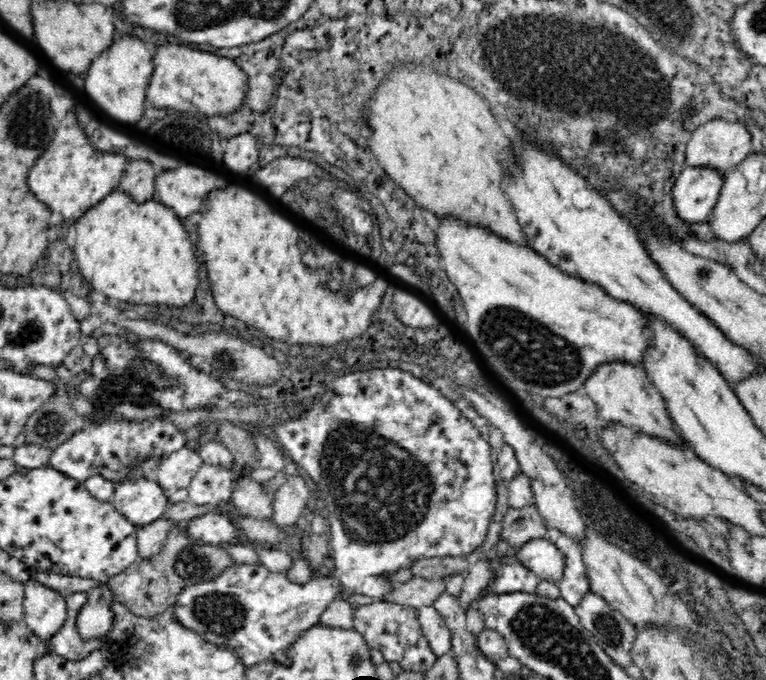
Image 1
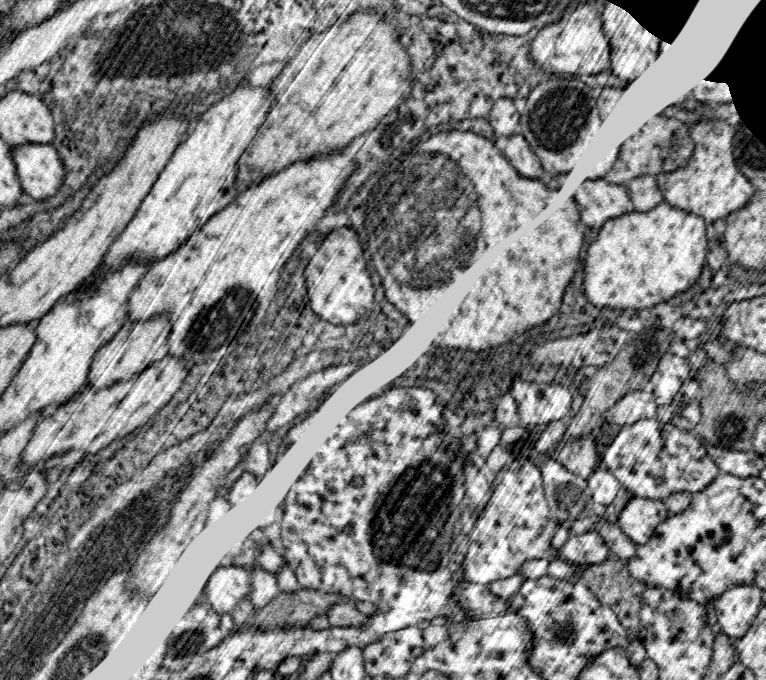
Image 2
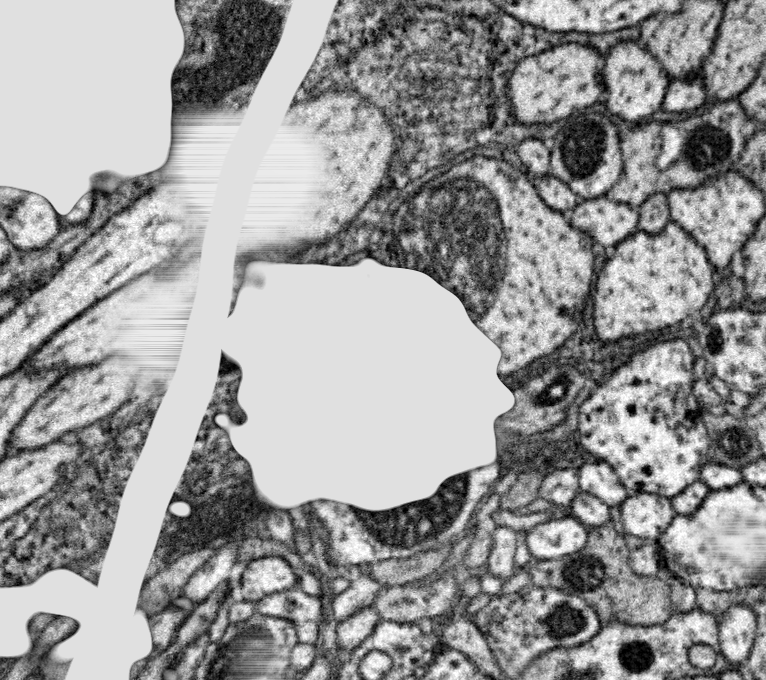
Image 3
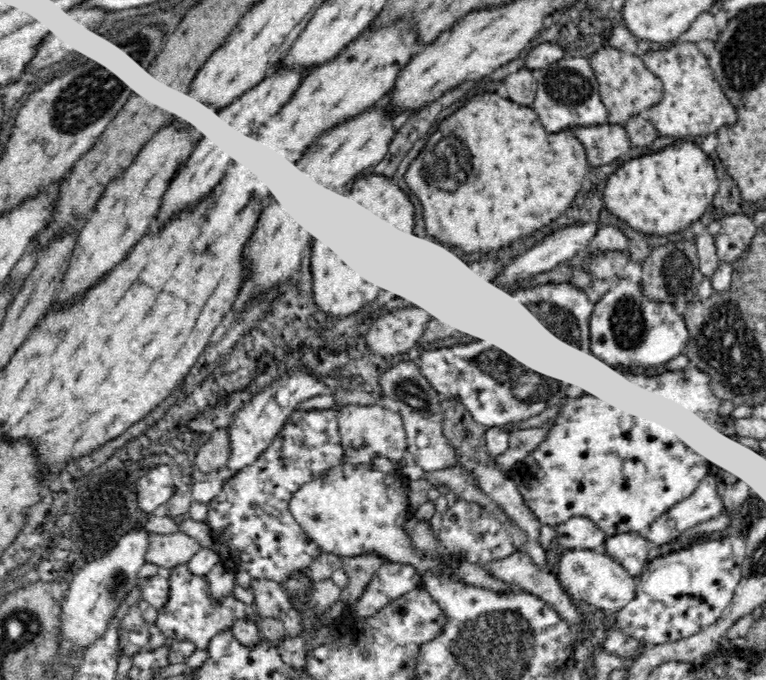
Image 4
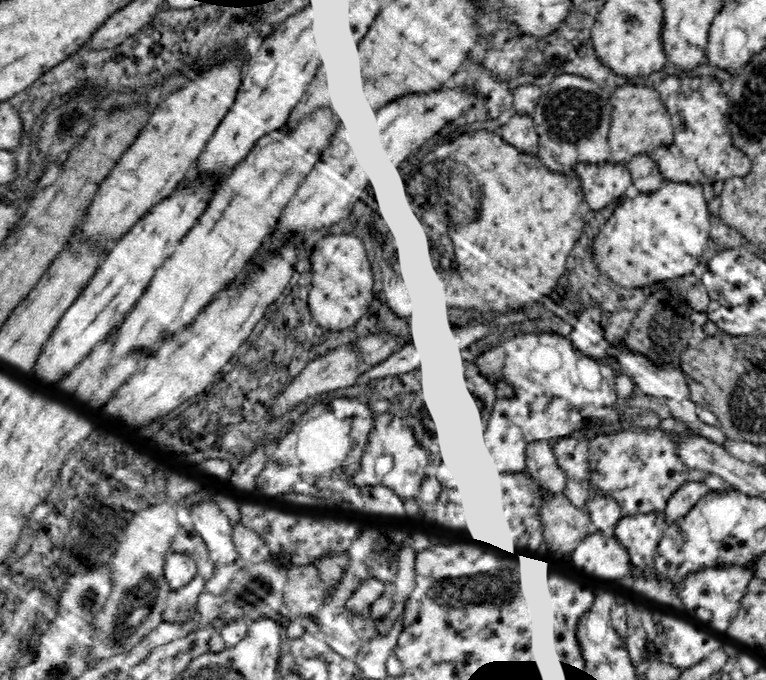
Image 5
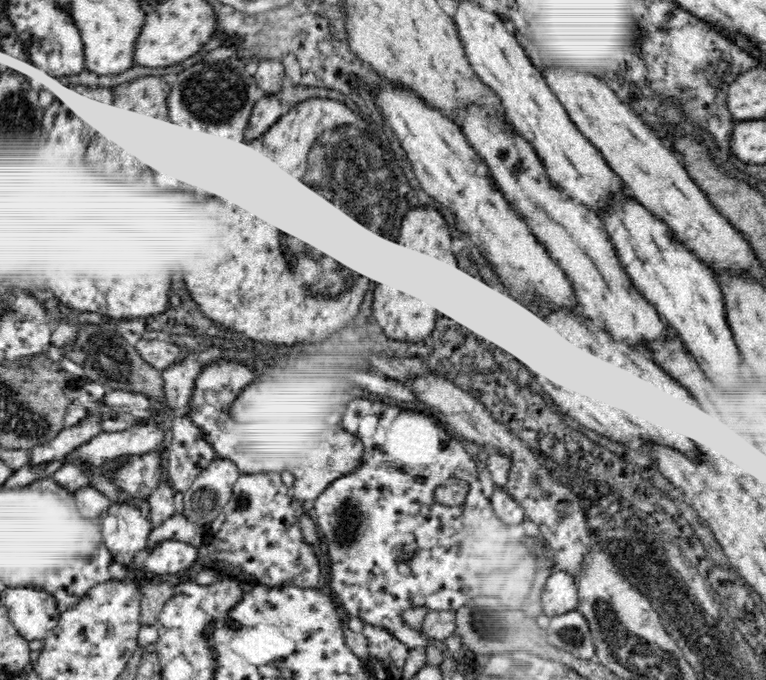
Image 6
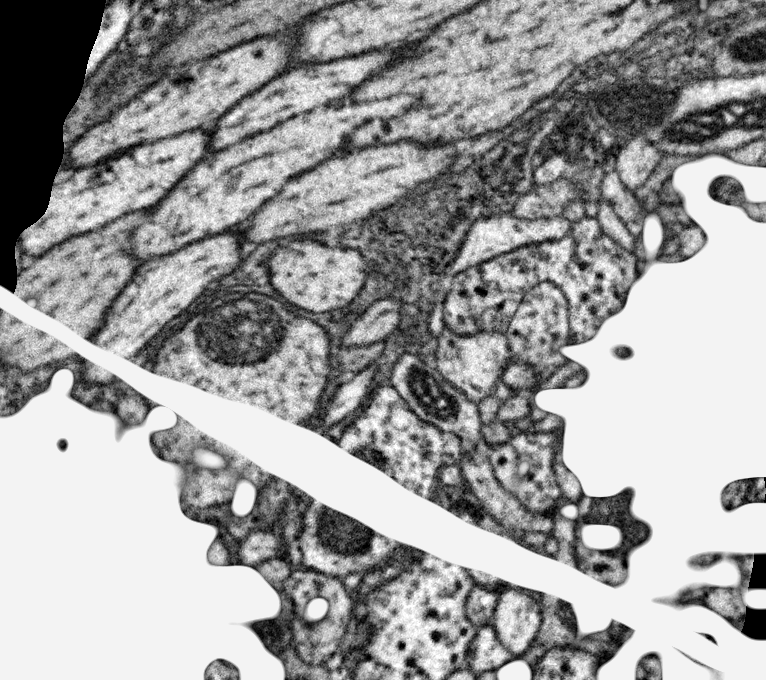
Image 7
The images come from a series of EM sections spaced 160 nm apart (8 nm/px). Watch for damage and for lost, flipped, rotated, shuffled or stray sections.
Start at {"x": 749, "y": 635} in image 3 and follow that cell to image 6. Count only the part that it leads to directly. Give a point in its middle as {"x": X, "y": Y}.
{"x": 32, "y": 613}

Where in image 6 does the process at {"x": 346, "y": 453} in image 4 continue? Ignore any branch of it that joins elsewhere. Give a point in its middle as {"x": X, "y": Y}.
{"x": 315, "y": 461}

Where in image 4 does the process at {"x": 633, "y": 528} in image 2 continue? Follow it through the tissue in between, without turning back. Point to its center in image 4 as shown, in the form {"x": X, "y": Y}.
{"x": 631, "y": 550}

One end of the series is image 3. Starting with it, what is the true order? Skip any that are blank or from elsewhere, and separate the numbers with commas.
3, 1, 2, 6, 5, 7, 4

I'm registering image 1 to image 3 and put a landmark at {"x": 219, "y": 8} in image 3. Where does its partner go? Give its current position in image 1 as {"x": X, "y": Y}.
{"x": 526, "y": 19}

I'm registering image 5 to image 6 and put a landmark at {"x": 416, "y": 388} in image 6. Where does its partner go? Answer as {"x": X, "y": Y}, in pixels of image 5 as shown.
{"x": 323, "y": 387}

